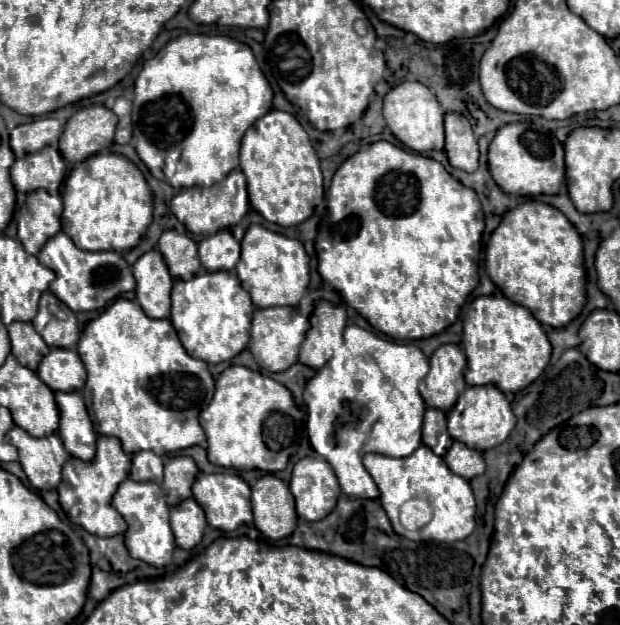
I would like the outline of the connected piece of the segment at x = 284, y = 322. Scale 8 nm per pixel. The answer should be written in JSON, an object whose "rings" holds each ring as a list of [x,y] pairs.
{"rings":[[[268,307],[268,309],[256,309],[252,317],[252,335],[248,343],[248,351],[254,355],[256,363],[270,373],[286,371],[290,365],[298,361],[298,349],[304,341],[304,335],[308,331],[310,323],[308,317],[304,317],[298,307]]]}

